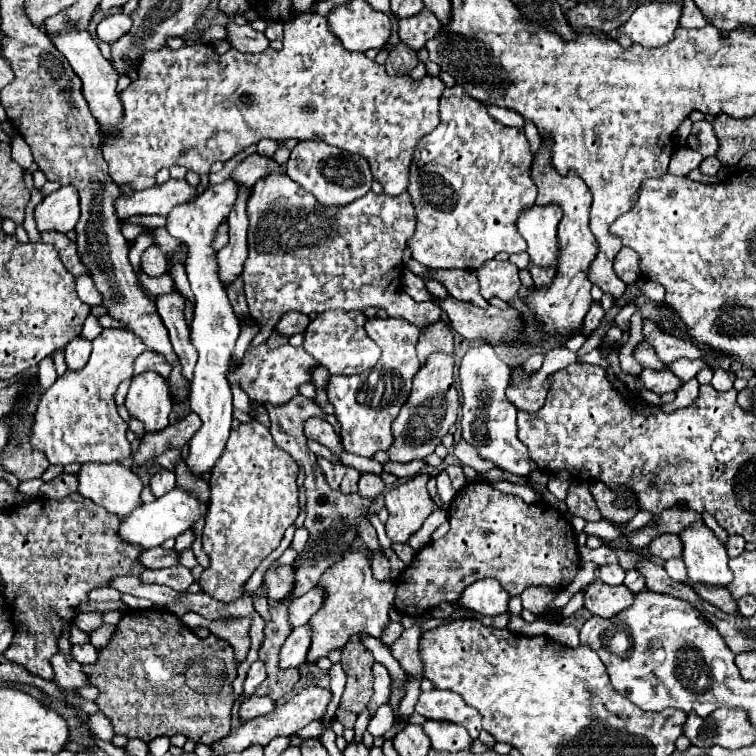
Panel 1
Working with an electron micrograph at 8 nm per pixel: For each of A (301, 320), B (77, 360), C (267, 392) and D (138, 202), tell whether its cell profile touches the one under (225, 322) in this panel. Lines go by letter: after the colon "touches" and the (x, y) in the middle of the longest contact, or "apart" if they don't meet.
A: apart
B: apart
C: touches (226, 372)
D: touches (176, 204)

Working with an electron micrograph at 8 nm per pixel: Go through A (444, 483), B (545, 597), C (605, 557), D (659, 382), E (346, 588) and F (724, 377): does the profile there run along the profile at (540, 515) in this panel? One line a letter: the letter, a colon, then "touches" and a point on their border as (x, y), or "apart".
A: touches (453, 499)
B: touches (538, 585)
C: touches (579, 555)
D: apart
E: touches (395, 594)
F: apart

